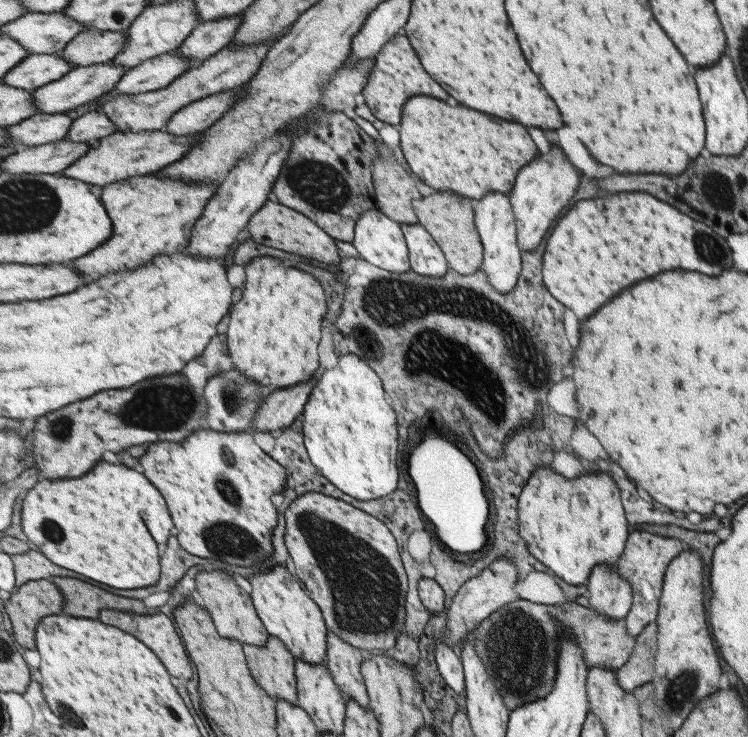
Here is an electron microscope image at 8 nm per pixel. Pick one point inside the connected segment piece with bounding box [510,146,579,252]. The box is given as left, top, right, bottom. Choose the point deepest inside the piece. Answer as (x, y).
(544, 188)

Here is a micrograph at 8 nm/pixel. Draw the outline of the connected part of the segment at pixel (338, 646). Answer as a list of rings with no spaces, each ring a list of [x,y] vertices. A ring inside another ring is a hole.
[[[329,633],[329,654],[327,665],[329,674],[344,694],[345,699],[360,703],[367,709],[369,699],[366,693],[360,664],[364,652],[342,641],[337,635]]]

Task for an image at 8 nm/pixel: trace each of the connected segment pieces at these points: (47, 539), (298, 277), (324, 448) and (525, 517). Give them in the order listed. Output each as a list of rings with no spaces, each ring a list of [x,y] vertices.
[[[109,462],[97,464],[95,470],[91,470],[89,474],[85,474],[81,478],[39,482],[26,494],[20,518],[28,540],[34,548],[39,546],[41,552],[49,560],[53,560],[55,564],[59,564],[63,568],[85,574],[87,578],[93,578],[97,582],[109,584],[113,588],[121,588],[121,590],[145,588],[145,586],[153,586],[159,582],[159,578],[161,578],[161,562],[159,560],[161,558],[159,558],[157,542],[167,544],[169,536],[175,533],[171,532],[175,528],[175,524],[169,514],[167,502],[161,496],[161,492],[153,486],[153,482],[149,482],[147,476],[143,476],[135,470],[127,470],[127,466],[123,466],[123,464],[109,464]]]
[[[274,256],[254,258],[246,266],[242,298],[230,311],[231,325],[223,336],[233,368],[263,387],[283,389],[313,379],[321,366],[319,342],[329,303],[323,284],[309,272],[285,266]]]
[[[336,354],[337,365],[324,369],[304,408],[304,435],[312,464],[329,482],[345,494],[345,498],[355,500],[375,500],[391,494],[397,488],[397,424],[395,414],[385,402],[385,392],[375,371],[356,355]]]
[[[537,468],[529,476],[528,481],[524,484],[524,488],[521,489],[520,494],[514,502],[514,507],[518,510],[517,515],[517,534],[526,542],[528,551],[537,559],[543,566],[549,568],[551,574],[555,577],[559,577],[564,580],[568,585],[579,585],[585,583],[588,577],[591,576],[591,570],[597,565],[615,565],[620,558],[620,554],[624,552],[625,538],[627,538],[627,520],[623,515],[623,506],[621,500],[619,500],[619,490],[617,490],[617,484],[609,478],[609,474],[603,474],[602,472],[587,472],[585,474],[579,474],[578,476],[567,479],[551,468]]]

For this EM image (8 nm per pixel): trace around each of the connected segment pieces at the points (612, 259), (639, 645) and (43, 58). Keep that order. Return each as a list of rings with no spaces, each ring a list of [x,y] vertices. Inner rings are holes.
[[[619,192],[577,202],[565,216],[561,216],[561,222],[557,222],[553,234],[549,234],[547,238],[541,274],[545,274],[545,288],[549,290],[549,294],[553,294],[553,298],[573,310],[579,320],[587,320],[597,308],[601,308],[623,288],[653,276],[653,272],[657,274],[663,270],[681,268],[707,276],[719,276],[727,268],[732,268],[729,250],[725,240],[711,228],[677,212],[669,204],[643,192]]]
[[[649,622],[643,630],[635,636],[635,646],[625,661],[615,671],[617,685],[628,693],[642,684],[649,683],[654,677],[653,662],[655,660],[655,649],[657,646],[657,623]]]
[[[30,54],[2,80],[9,86],[36,91],[51,82],[61,80],[73,70],[68,57],[58,54]]]

